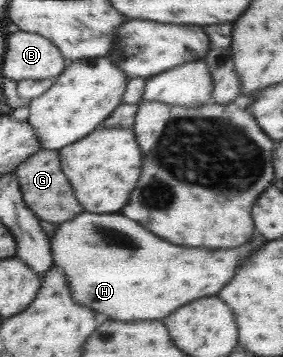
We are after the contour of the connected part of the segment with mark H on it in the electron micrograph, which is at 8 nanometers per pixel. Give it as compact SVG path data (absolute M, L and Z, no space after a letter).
M81 213L81 217L73 217L73 221L58 224L59 227L50 238L54 263L62 269L69 282L72 300L77 305L88 307L94 313L103 313L109 319L117 321L135 321L135 319L161 319L175 311L177 307L185 305L197 298L213 296L229 281L237 261L263 243L263 239L253 239L237 249L189 249L171 245L168 241L161 241L153 233L141 225L137 225L123 213L107 214Z

